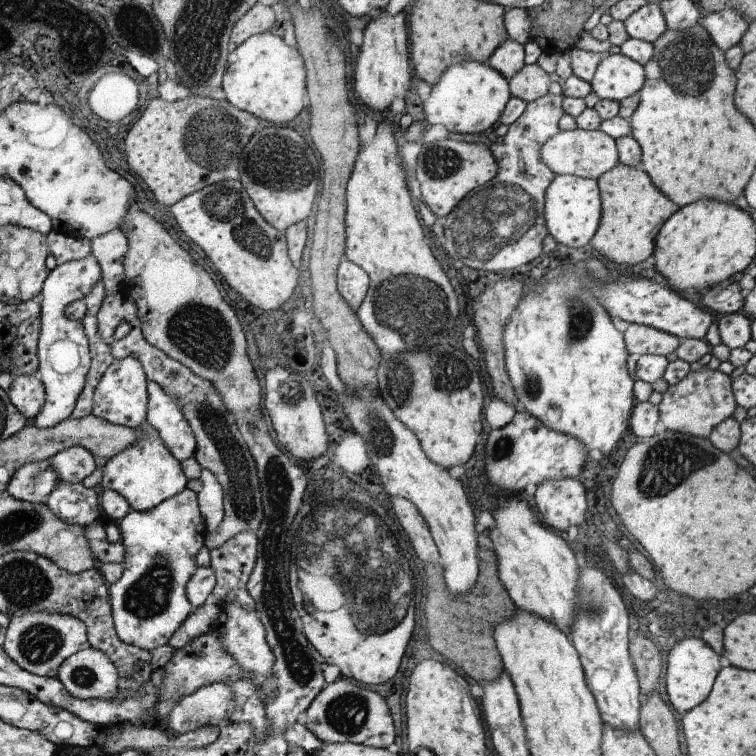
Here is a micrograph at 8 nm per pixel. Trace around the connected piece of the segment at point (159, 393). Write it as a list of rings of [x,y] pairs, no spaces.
[[[153,381],[147,384],[147,394],[150,398],[148,400],[147,424],[159,433],[160,438],[163,438],[163,444],[179,460],[193,456],[198,451],[198,442],[195,440],[195,434],[192,433],[187,418],[183,416],[176,402],[168,397],[168,394],[165,394],[164,390]]]

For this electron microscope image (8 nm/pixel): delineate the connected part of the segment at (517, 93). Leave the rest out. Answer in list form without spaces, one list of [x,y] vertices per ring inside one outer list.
[[[538,63],[528,64],[518,75],[511,78],[511,91],[514,97],[524,102],[534,102],[546,96],[550,88],[550,76],[542,70]]]

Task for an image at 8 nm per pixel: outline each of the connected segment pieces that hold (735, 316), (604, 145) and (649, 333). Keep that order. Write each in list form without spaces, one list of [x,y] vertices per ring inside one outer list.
[[[741,312],[718,315],[716,323],[722,343],[731,350],[745,348],[751,340],[750,320]]]
[[[576,128],[561,131],[552,136],[541,147],[541,162],[556,175],[573,175],[586,179],[598,179],[619,163],[618,140],[598,131]]]
[[[630,323],[626,328],[624,337],[627,340],[627,350],[629,354],[661,355],[670,356],[672,352],[677,352],[682,340],[671,333],[661,332],[637,323]]]

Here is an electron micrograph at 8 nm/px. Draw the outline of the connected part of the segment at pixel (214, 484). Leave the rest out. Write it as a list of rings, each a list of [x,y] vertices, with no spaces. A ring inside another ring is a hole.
[[[210,470],[203,471],[202,490],[199,492],[200,512],[204,519],[208,520],[209,532],[216,533],[220,531],[224,520],[227,517],[227,510],[224,507],[226,493],[220,485],[218,478]]]

